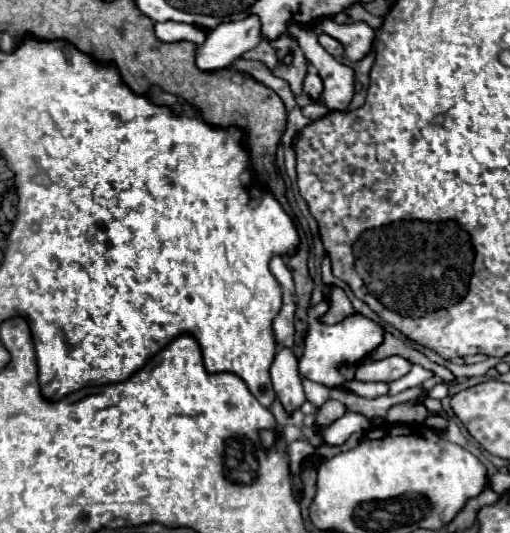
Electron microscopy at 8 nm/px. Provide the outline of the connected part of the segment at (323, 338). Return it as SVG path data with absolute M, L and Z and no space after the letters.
M321 301L319 305L307 309L305 351L303 351L303 357L299 359L299 373L301 377L307 377L323 385L341 385L345 379L339 373L339 367L343 365L357 367L373 349L377 349L383 343L385 329L377 321L361 313L353 313L335 325L325 325L319 321L323 313L327 313L327 301Z

